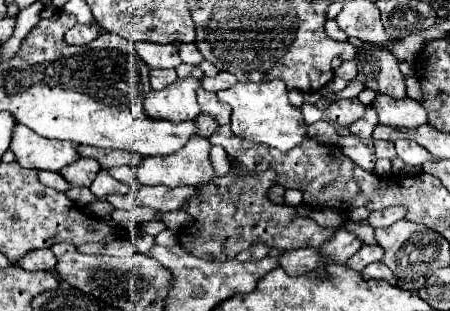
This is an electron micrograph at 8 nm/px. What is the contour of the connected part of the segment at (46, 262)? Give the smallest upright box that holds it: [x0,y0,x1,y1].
[17,248,55,270]

